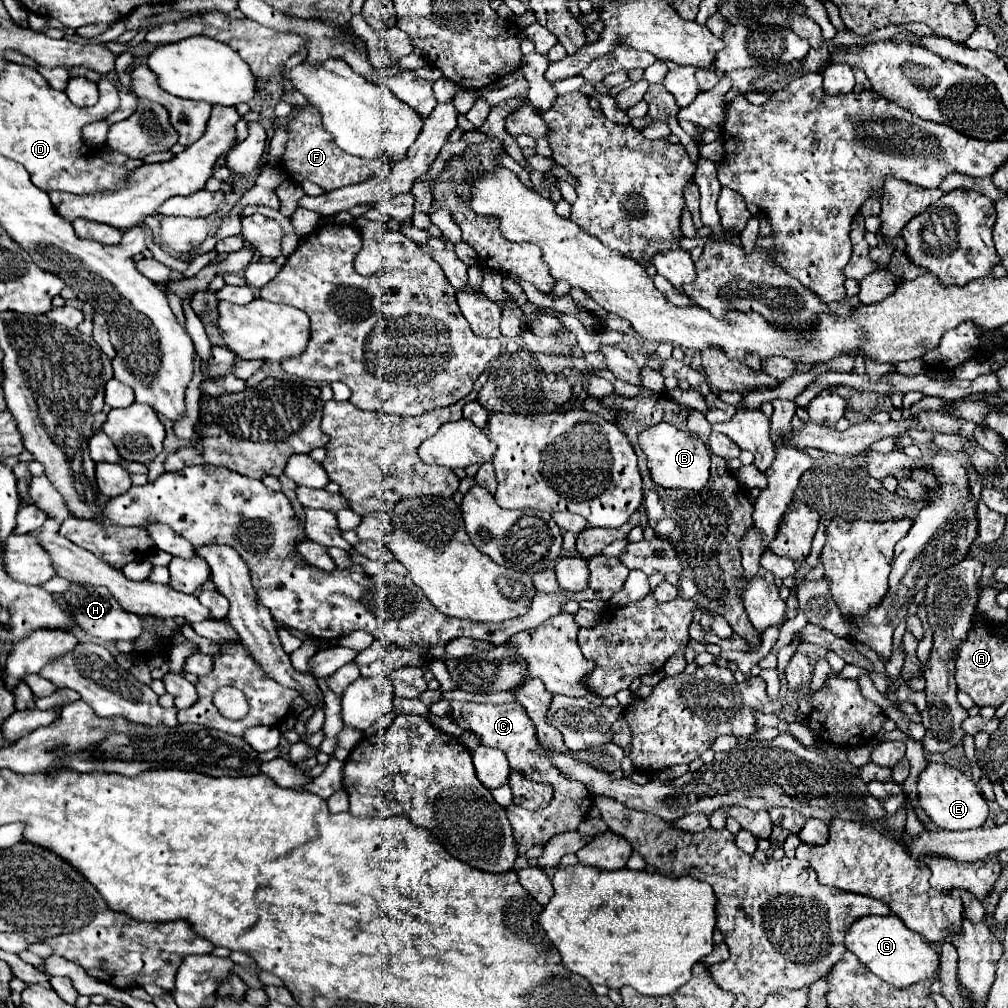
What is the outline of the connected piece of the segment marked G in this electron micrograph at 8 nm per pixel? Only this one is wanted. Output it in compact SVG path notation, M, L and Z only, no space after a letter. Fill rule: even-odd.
M865 916L859 918L845 936L845 946L851 950L875 976L895 988L907 988L927 978L937 976L939 954L919 934L909 930L897 916Z

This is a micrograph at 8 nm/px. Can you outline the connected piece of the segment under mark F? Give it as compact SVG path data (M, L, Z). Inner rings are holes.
M301 106L301 110L293 116L293 120L289 120L287 134L289 134L289 140L285 144L285 154L281 156L281 168L285 168L285 172L295 182L309 180L313 184L319 184L323 190L331 192L341 186L351 186L351 184L359 184L367 180L369 176L367 160L351 156L343 152L341 148L337 148L331 136L323 130L321 116L319 112L315 112L315 108Z

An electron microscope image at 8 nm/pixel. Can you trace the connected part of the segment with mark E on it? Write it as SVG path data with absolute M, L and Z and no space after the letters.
M931 762L919 776L917 782L917 796L919 806L925 810L925 814L935 822L941 830L971 830L979 828L987 820L987 800L981 796L981 790L977 788L971 778L967 778L961 770L949 768L945 764Z

